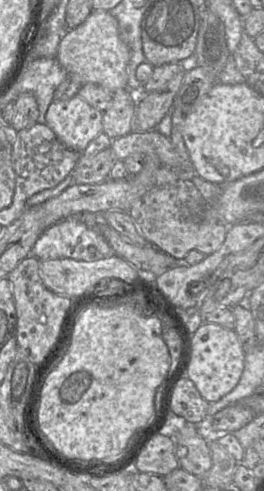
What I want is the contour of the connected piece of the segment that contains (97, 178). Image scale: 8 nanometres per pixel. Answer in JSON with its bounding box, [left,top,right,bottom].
[71,148,114,184]

